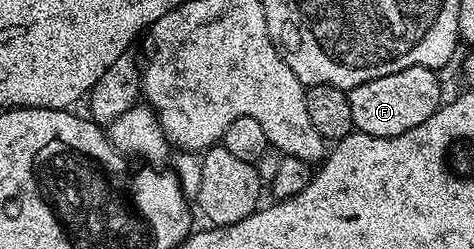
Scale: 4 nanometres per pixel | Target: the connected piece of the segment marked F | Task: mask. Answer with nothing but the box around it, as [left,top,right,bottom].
[347,66,441,138]

